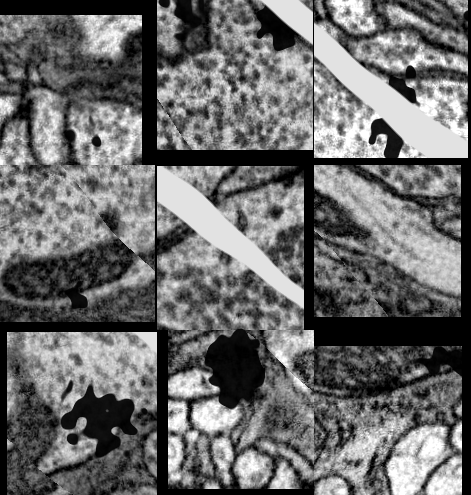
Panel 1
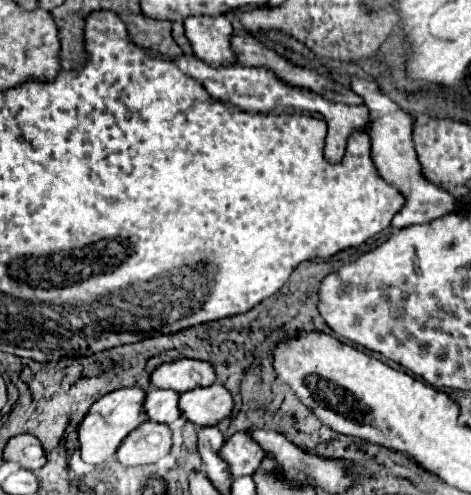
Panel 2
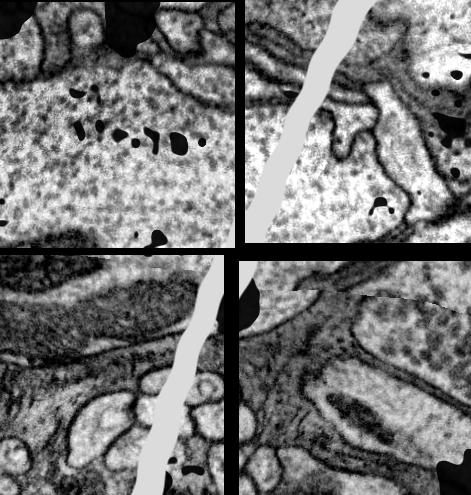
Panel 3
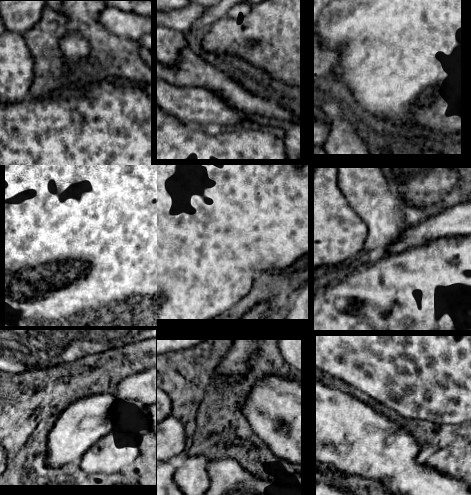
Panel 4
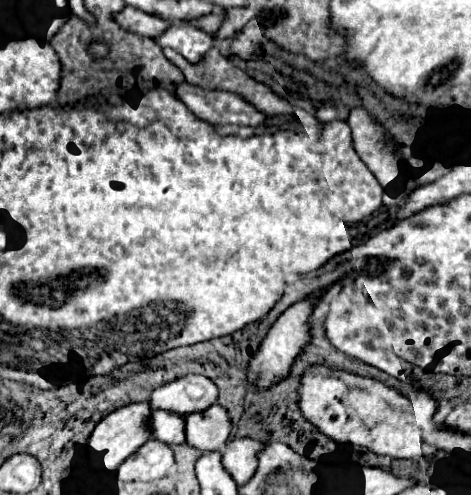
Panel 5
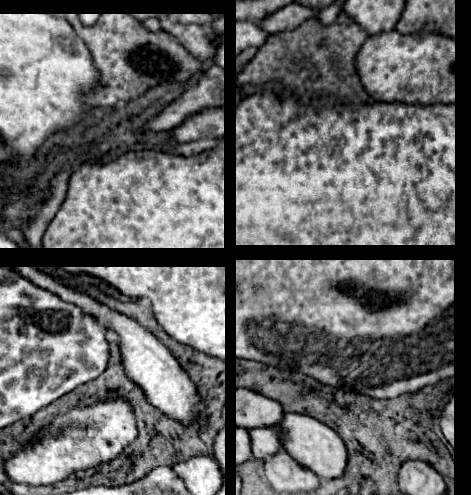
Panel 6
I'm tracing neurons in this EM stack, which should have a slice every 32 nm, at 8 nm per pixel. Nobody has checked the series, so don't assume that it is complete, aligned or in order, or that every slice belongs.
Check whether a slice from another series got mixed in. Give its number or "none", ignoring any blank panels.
none

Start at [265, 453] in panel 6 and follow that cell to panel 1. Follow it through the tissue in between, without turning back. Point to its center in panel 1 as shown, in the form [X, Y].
[173, 416]

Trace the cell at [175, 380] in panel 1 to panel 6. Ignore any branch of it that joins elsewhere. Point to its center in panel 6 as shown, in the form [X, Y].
[241, 407]

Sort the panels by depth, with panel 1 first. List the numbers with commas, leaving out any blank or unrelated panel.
1, 2, 3, 4, 5, 6

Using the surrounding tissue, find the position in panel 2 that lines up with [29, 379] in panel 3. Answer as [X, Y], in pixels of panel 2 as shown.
[44, 376]

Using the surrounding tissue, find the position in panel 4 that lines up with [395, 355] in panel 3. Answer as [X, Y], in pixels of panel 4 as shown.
[330, 363]

